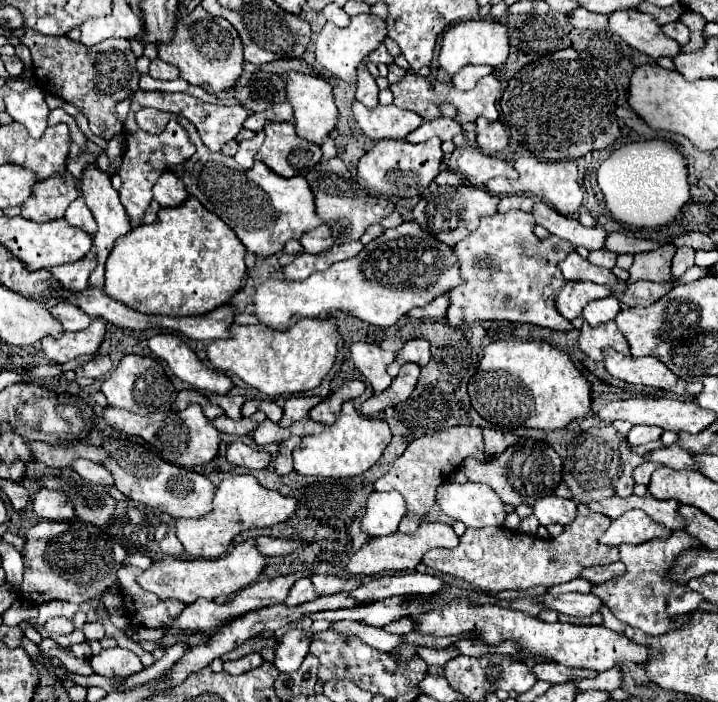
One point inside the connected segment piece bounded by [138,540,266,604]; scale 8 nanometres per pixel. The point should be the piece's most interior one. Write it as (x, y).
(185, 580)

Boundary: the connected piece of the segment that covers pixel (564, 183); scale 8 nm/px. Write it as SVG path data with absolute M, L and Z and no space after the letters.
M528 156L528 158L518 158L514 168L520 174L518 180L508 180L504 176L498 176L486 184L486 190L492 194L498 194L498 196L534 194L534 196L546 200L560 214L566 214L566 216L576 214L576 210L582 204L582 190L578 184L578 168L572 160L568 160L568 162L540 162L534 156Z

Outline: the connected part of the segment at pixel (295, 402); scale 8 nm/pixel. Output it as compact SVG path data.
M296 396L296 398L288 398L284 404L284 416L280 420L280 426L290 426L294 422L298 422L300 418L308 416L308 412L320 402L320 396Z

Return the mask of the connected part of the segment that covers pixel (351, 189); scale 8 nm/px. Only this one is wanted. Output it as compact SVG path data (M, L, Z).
M336 156L328 162L322 162L318 166L314 166L308 174L306 180L316 196L316 210L318 216L324 220L322 226L306 232L300 240L302 248L308 254L320 254L336 244L344 244L344 242L352 242L358 240L364 230L372 224L378 224L380 220L384 220L390 212L394 212L396 204L390 198L384 196L372 196L370 192L366 192L350 174L350 170L346 168L346 164Z

